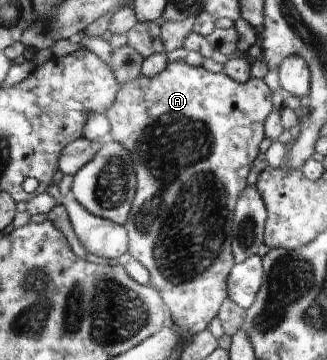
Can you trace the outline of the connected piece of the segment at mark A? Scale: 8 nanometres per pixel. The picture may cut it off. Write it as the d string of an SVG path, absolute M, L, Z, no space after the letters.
M180 60L169 61L159 75L145 77L145 75L139 74L129 83L125 83L122 89L119 89L118 99L105 113L110 120L109 135L113 135L113 139L119 137L119 141L131 153L131 159L133 159L133 165L137 171L137 193L135 193L135 201L133 201L133 207L131 207L127 223L125 223L125 229L129 235L129 253L151 273L151 285L162 294L167 309L170 309L170 317L173 321L171 327L181 333L188 333L192 336L203 331L211 319L218 317L218 313L229 295L226 285L229 282L230 271L235 265L231 245L233 212L239 195L245 191L245 177L251 169L251 163L255 161L255 157L259 153L259 143L265 139L263 121L269 115L269 111L273 111L271 91L262 78L252 77L247 83L240 84L227 77L226 73L209 72L203 66L190 66L185 60Z

